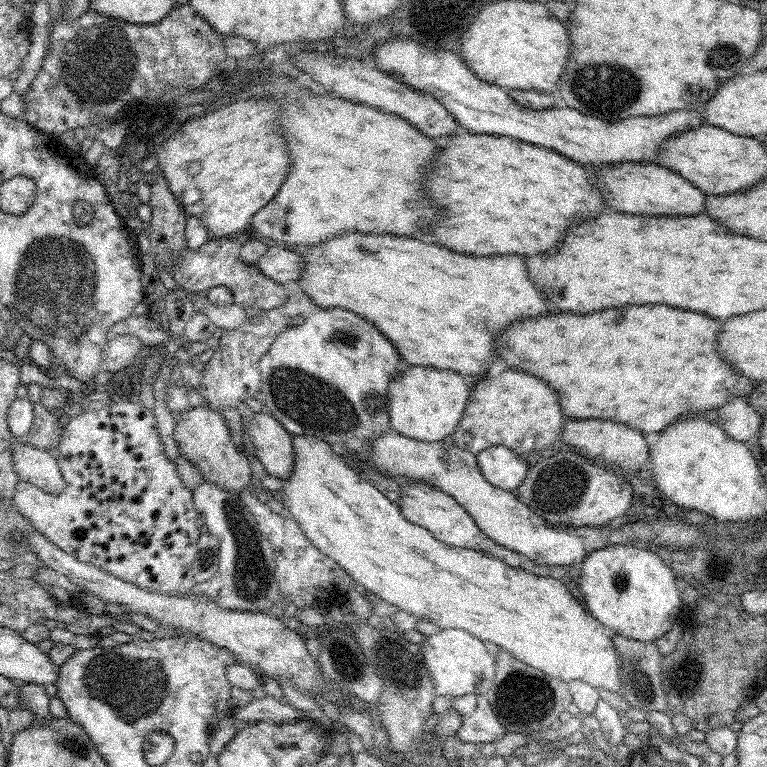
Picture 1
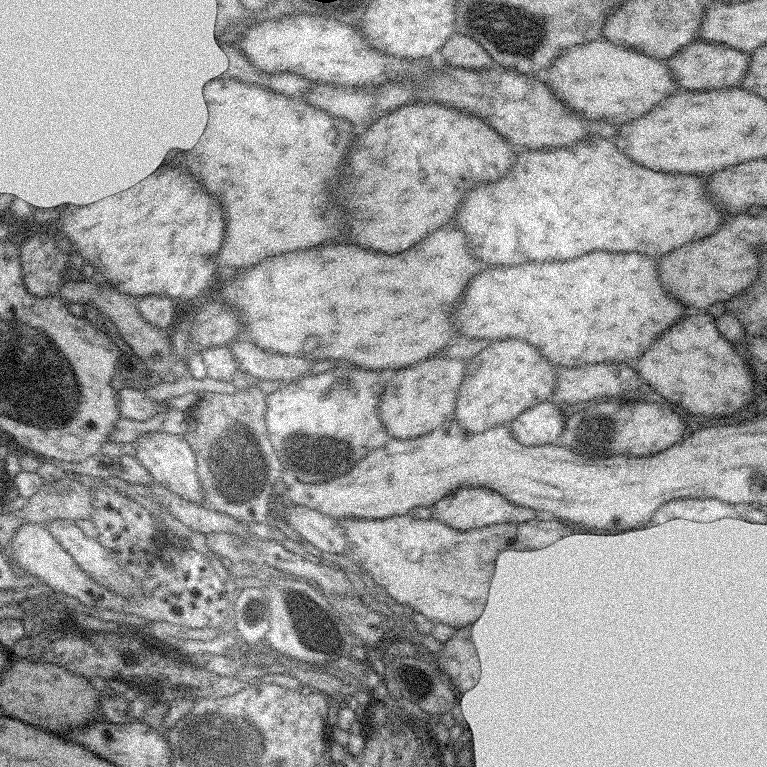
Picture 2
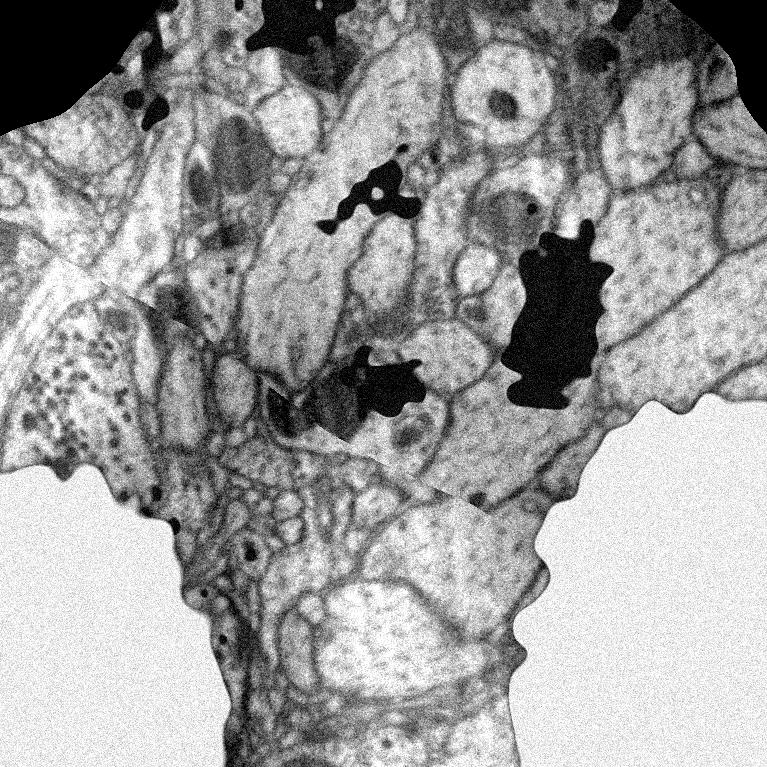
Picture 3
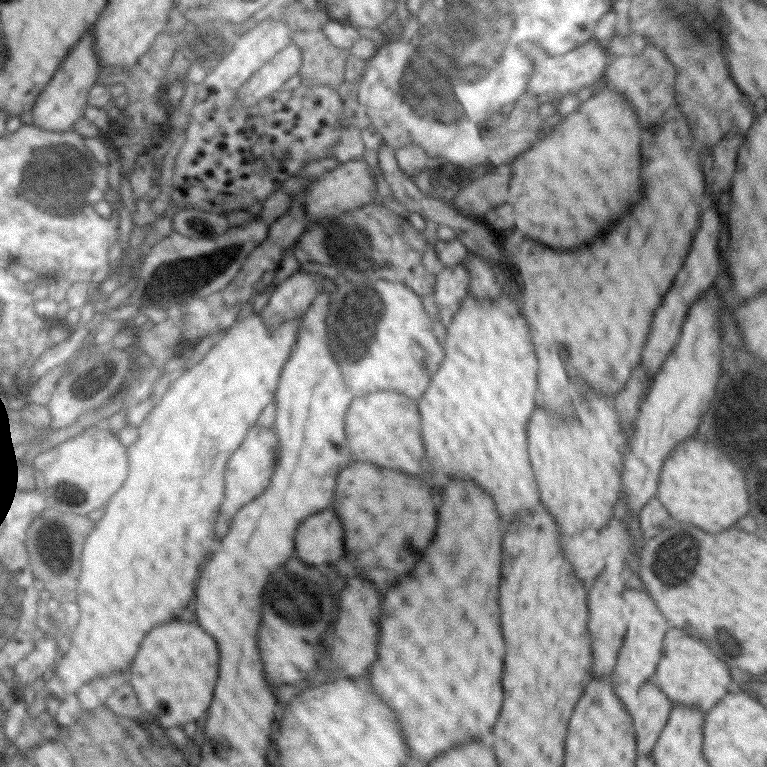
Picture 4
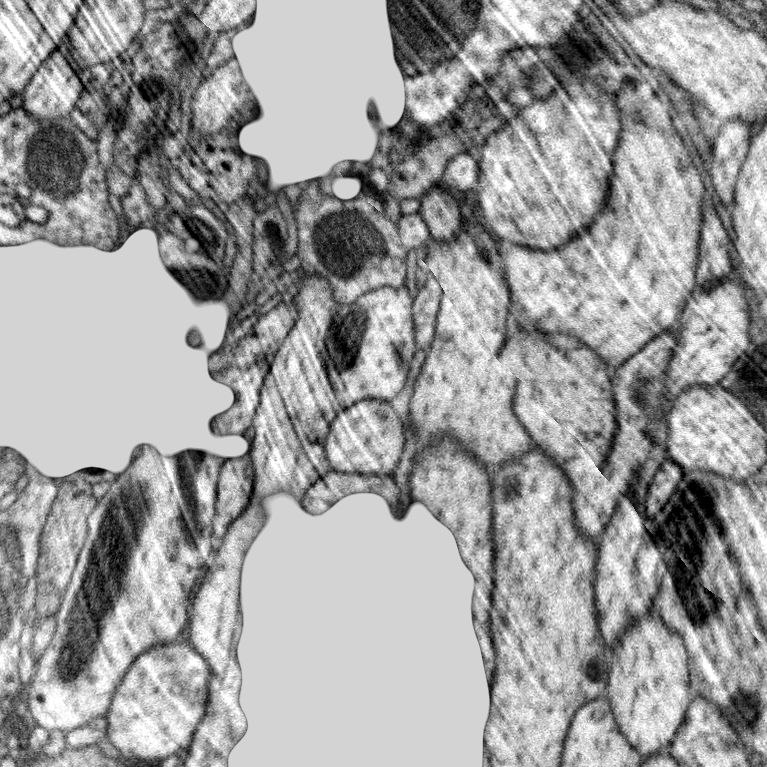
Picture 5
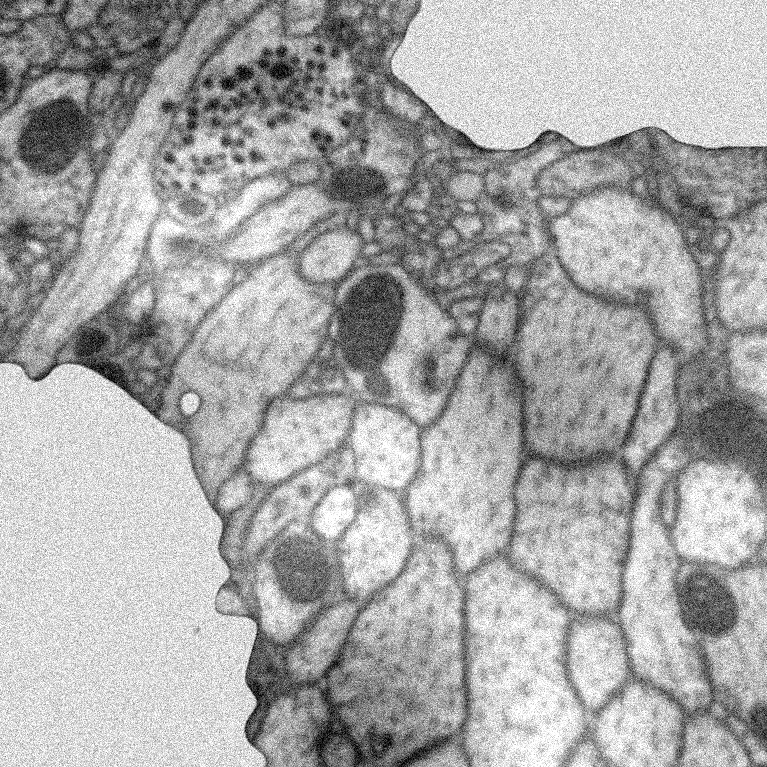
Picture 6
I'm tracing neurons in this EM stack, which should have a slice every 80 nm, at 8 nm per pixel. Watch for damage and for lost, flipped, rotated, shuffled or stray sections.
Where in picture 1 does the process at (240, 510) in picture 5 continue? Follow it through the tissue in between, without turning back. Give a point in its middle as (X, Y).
(447, 520)

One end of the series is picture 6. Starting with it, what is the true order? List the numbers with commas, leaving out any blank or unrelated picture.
6, 3, 1, 4, 2, 5

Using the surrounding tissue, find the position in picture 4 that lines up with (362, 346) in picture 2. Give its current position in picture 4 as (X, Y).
(449, 377)

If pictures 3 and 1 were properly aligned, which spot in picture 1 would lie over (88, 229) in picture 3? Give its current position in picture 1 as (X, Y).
(210, 676)

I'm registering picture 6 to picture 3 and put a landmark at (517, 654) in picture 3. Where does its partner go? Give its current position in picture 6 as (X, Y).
(695, 326)

